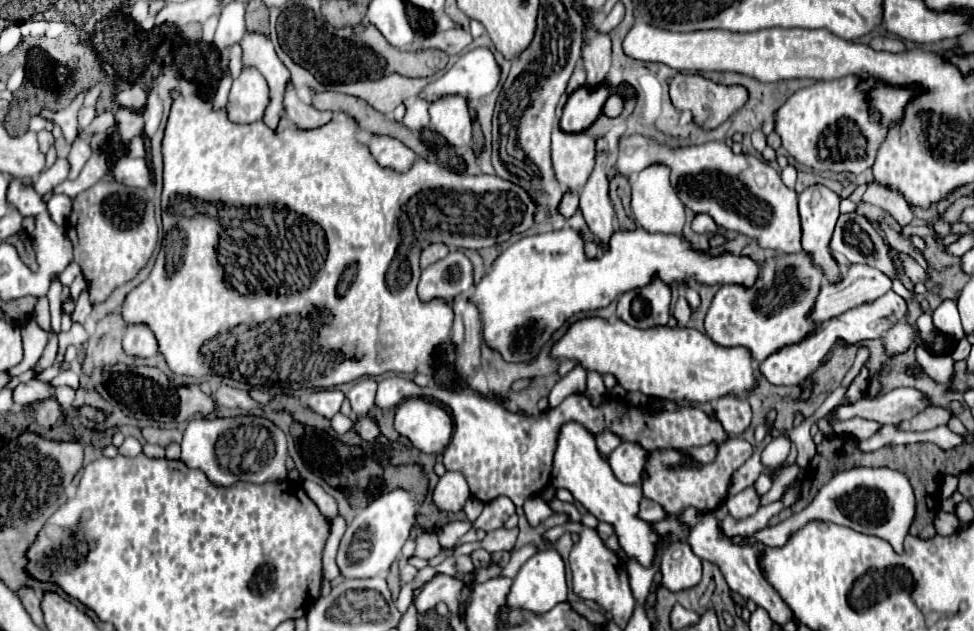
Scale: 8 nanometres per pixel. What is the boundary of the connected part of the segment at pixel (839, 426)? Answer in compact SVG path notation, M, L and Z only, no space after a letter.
M853 418L853 420L845 420L845 422L831 420L831 424L833 424L837 436L851 436L855 440L867 440L881 428L879 422L861 420L861 418Z

